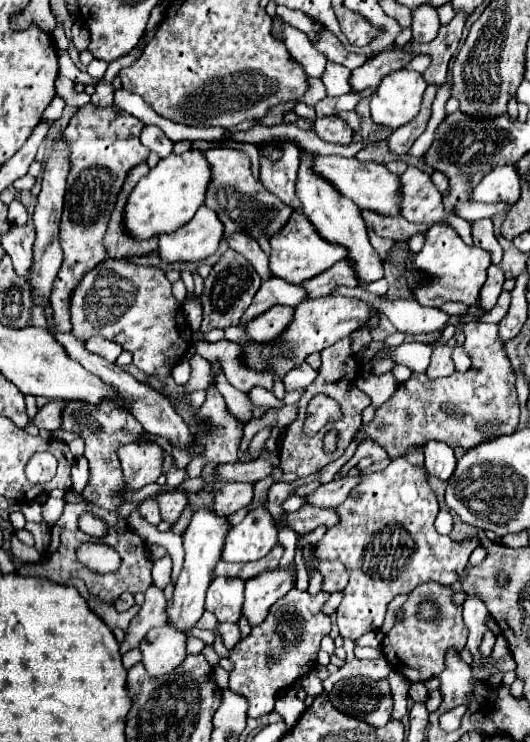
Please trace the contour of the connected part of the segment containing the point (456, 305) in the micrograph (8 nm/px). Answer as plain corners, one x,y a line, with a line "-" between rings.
446,302
441,305
440,309
446,311
450,316
460,315
464,316
467,313
468,306
461,302

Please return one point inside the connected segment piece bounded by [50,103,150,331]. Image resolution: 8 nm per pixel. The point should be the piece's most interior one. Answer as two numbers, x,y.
104,144

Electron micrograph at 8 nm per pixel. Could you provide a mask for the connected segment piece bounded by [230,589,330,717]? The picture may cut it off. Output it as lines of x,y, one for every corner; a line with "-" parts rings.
292,589
288,591
274,607
270,607
270,615
262,621
262,625
254,627
248,637
240,639
234,649
230,649
230,661
232,661
232,671
230,671
230,689
240,691
242,695
248,697
250,701
250,717
262,717
274,709
274,699
282,689
288,689
294,685
308,669
316,665
316,657
320,651
320,639
330,633
330,615
322,611
324,603
330,599
330,593
316,593
310,595
308,591

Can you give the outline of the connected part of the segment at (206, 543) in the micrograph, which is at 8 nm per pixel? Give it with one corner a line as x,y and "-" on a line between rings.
200,507
192,515
192,521
190,521
188,529
182,535
184,549
186,549
184,567
182,567
182,573
180,573
180,577
176,581
172,603
166,609
168,623
172,623
176,629
186,631
192,625
196,625
196,621
200,619
200,615
204,611
204,595
206,595
206,591
208,591
208,587
212,583
212,573
216,569
216,563
222,559
222,543
224,543
226,531
230,527
232,525
228,523
228,517
214,515
212,507

